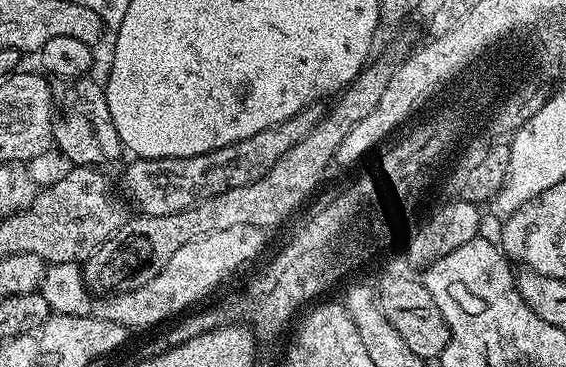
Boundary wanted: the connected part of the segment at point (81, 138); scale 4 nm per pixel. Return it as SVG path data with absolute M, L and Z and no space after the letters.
M90 76L76 77L66 82L60 93L58 90L53 101L53 109L57 114L53 127L53 145L71 160L72 166L107 167L103 165L118 159L123 144L117 135L117 127L113 127L113 115L109 115L107 90L100 82L98 85L91 80Z

